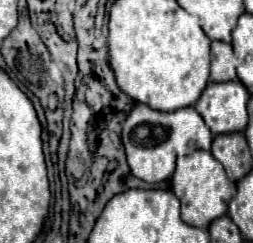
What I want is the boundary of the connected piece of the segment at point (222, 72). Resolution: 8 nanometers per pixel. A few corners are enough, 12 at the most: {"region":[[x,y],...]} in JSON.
{"region":[[212,41],[210,81],[236,81],[230,43]]}

